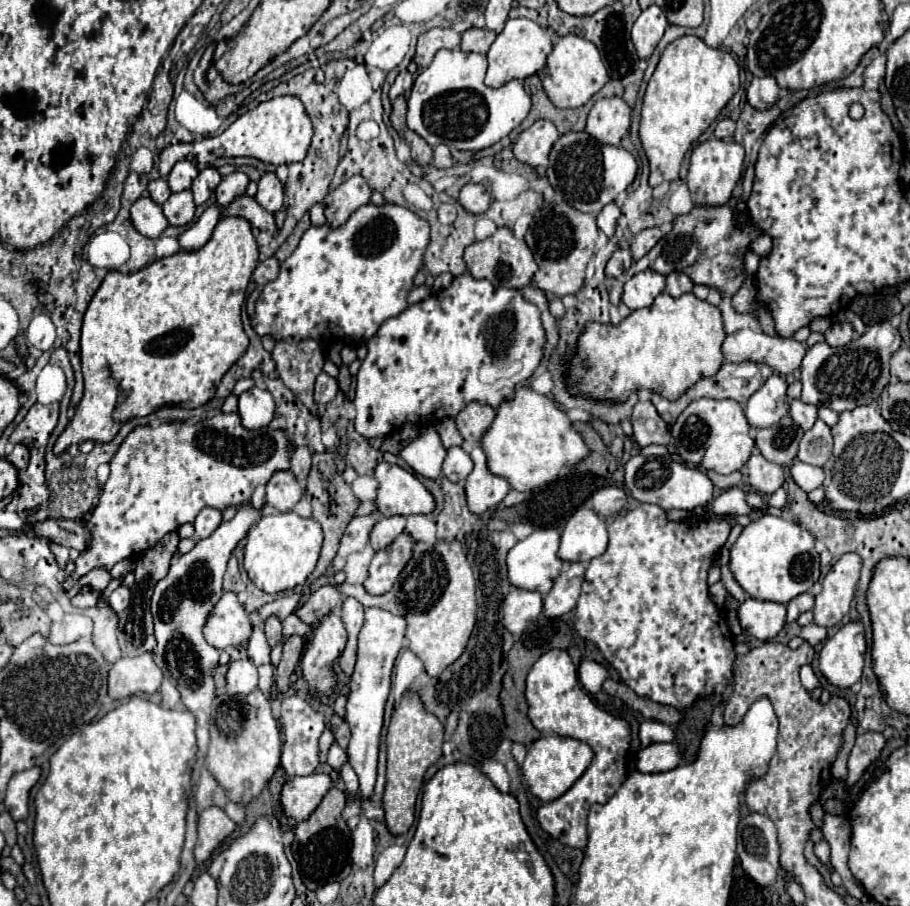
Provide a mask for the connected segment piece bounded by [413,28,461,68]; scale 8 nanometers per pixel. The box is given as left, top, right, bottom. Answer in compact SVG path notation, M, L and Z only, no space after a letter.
M431 28L417 38L417 52L413 60L419 68L425 68L429 66L437 50L441 48L453 50L459 48L459 44L461 44L461 34L457 34L453 28Z

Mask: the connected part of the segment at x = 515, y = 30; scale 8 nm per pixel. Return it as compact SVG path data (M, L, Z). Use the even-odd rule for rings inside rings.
M509 18L503 32L497 34L497 40L493 42L493 46L487 52L487 76L485 76L485 84L491 88L503 86L509 80L525 80L531 74L537 74L537 70L541 70L541 66L545 66L547 62L547 54L551 52L553 44L551 38L547 36L547 32L535 24L533 20L527 18Z

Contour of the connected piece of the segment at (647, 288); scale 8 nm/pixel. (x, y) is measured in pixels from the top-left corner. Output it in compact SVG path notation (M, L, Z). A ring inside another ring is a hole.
M645 270L637 272L631 278L625 280L623 286L623 302L631 308L645 308L651 306L655 296L665 290L665 276L661 276L655 270Z

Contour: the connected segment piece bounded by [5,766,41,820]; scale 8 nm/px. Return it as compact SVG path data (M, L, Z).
M33 766L23 772L15 772L9 780L7 794L5 794L5 808L13 816L13 820L25 820L27 818L27 804L29 804L29 790L39 780L41 768Z

